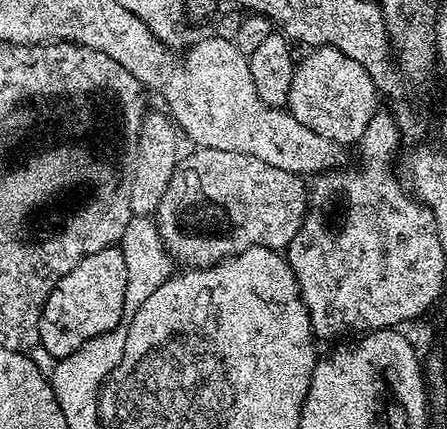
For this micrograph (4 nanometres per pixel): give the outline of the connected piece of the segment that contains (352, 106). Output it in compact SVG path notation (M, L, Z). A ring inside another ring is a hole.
M317 46L307 51L304 59L299 59L294 69L294 78L290 84L290 96L288 97L287 111L298 120L298 124L306 124L318 136L326 136L326 140L334 140L339 146L348 148L350 144L359 143L361 136L366 132L370 120L378 113L376 98L378 91L374 80L370 80L370 72L358 64L358 60L350 60L338 48L333 46Z

